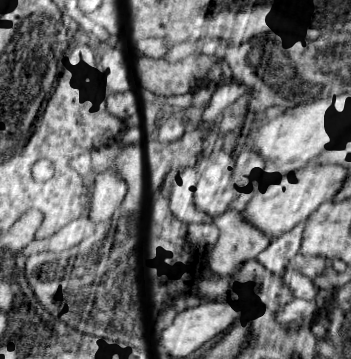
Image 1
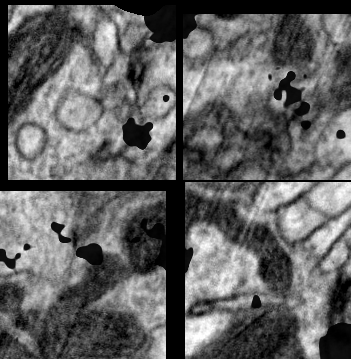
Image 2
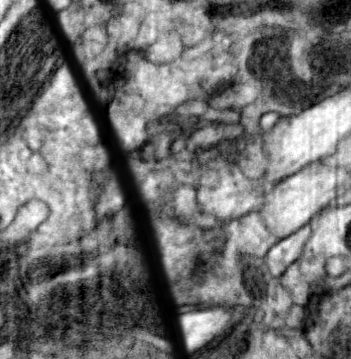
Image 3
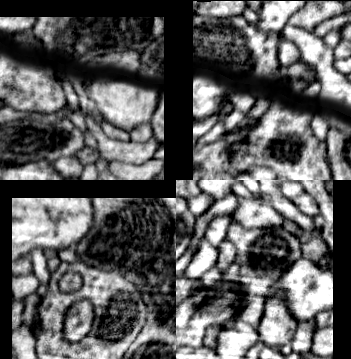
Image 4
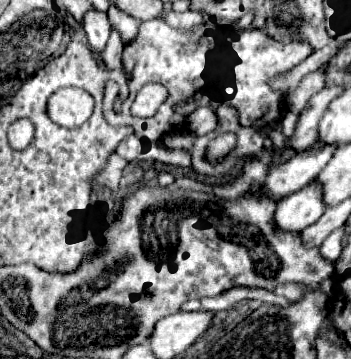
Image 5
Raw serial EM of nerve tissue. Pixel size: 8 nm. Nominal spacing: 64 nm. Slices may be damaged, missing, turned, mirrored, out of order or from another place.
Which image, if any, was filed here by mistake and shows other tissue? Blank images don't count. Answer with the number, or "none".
4

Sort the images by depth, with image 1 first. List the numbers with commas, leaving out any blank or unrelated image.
1, 3, 2, 5

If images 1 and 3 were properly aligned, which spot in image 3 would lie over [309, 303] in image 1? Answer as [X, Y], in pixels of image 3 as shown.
[303, 309]

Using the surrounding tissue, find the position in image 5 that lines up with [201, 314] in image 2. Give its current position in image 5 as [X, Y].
[192, 312]

